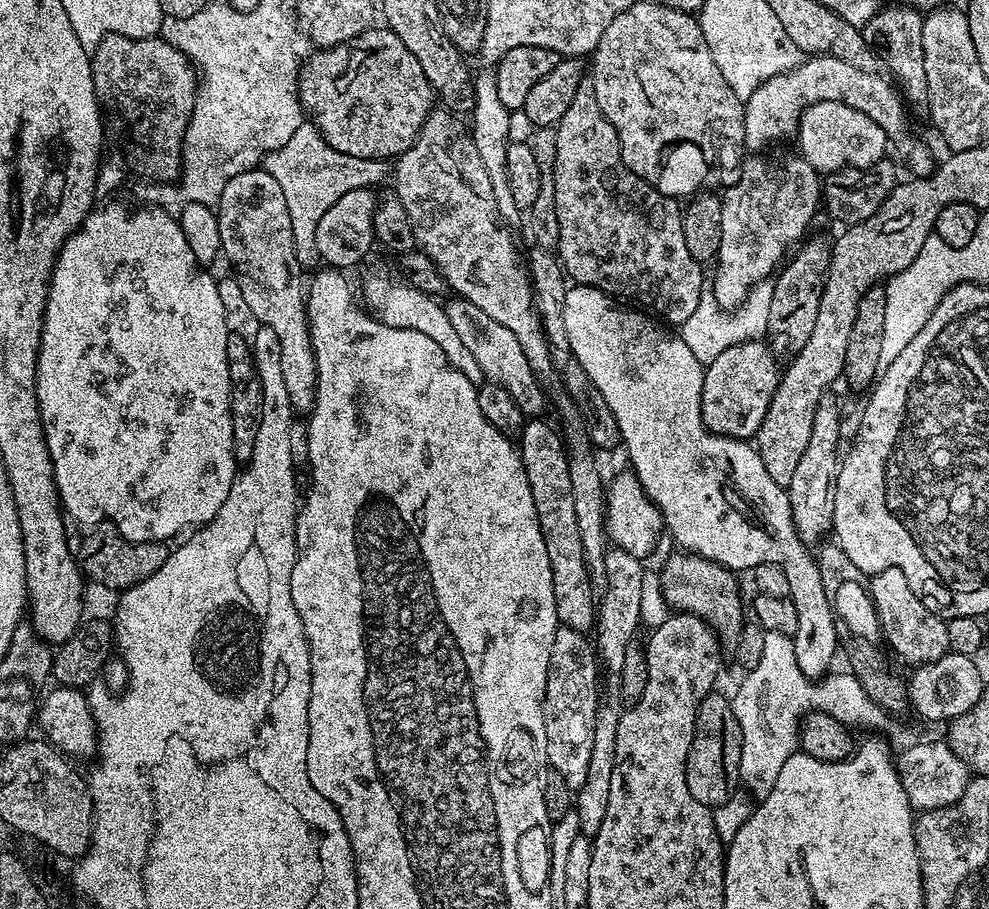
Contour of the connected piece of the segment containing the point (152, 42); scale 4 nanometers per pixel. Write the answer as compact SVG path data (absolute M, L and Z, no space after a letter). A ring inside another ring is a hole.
M112 33L91 57L97 99L115 126L132 138L135 168L154 182L175 181L182 171L184 134L199 91L195 65L184 52L156 36L134 40Z

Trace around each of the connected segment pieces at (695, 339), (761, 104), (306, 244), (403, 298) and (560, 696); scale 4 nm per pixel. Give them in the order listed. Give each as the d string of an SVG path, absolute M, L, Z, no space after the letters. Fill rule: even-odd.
M765 282L757 284L748 293L746 306L739 310L722 310L722 305L715 295L706 294L698 302L698 310L686 318L684 324L679 325L678 335L690 346L694 358L702 365L708 365L726 350L735 344L741 344L747 340L759 340L768 331L768 319L770 318L770 298L772 297L772 284Z
M816 54L805 59L795 69L774 75L753 91L744 104L744 144L750 152L763 151L763 146L778 142L799 131L802 113L810 105L822 101L838 101L866 114L871 121L883 128L889 145L906 164L913 177L926 177L936 165L931 150L908 128L907 105L889 80L877 71L862 70L831 54ZM890 82L890 83L889 83Z
M305 122L285 145L264 156L262 168L273 176L281 187L292 223L296 260L299 268L306 274L317 271L321 263L320 251L316 247L317 226L326 210L342 194L354 189L377 186L376 184L390 174L387 161L355 158L335 150L311 122Z
M388 272L374 273L364 284L363 303L371 309L376 319L381 320L386 326L418 330L418 334L426 334L426 338L438 342L438 346L442 346L442 354L446 354L448 363L462 374L466 374L466 378L470 378L472 384L479 385L485 379L484 374L474 360L474 355L470 354L468 347L465 347L454 326L450 324L445 305L439 299L427 296L412 284L400 280L395 280Z
M557 627L554 634L554 646L550 646L550 666L544 691L544 725L546 726L546 754L548 764L566 778L566 786L578 790L586 782L586 769L590 767L590 749L594 746L594 718L602 699L596 693L596 672L598 676L598 657L593 641L585 633Z

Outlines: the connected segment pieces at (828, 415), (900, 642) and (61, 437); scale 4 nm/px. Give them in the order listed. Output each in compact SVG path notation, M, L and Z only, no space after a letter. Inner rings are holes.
M825 394L818 402L818 410L814 410L810 446L806 446L806 454L802 454L802 459L794 470L794 478L790 478L786 489L796 532L800 535L800 541L809 546L819 545L827 537L824 535L833 531L834 490L842 459L841 453L836 453L839 444L840 408L831 400L831 395Z
M887 568L875 573L870 580L872 601L878 614L878 622L883 639L888 640L887 647L897 652L904 660L909 660L912 666L932 664L938 658L942 658L949 652L948 625L945 617L931 612L914 594L906 574L897 568Z
M120 204L97 207L88 213L80 229L72 232L57 252L52 278L48 281L48 301L44 307L44 325L36 363L36 401L63 511L71 519L73 516L84 524L92 524L88 526L100 526L107 522L135 544L154 544L171 541L171 536L179 532L187 533L201 524L209 524L214 514L222 510L226 494L230 494L230 486L236 480L238 461L234 454L234 426L230 410L230 370L226 366L229 332L222 301L218 298L217 277L211 276L208 273L211 271L194 258L194 250L190 250L190 242L186 242L179 219L168 213L171 211L160 206L143 207L133 212Z

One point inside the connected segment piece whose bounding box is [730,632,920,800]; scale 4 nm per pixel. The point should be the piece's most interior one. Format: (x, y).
(770, 704)

